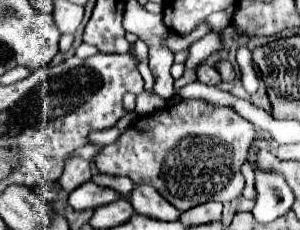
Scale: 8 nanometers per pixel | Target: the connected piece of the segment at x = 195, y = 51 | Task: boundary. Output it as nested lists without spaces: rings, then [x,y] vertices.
[[[209,33],[209,35],[205,35],[203,39],[191,43],[191,47],[189,47],[189,57],[187,57],[187,61],[185,61],[185,73],[183,73],[181,79],[175,81],[175,89],[181,89],[183,85],[195,81],[195,67],[197,67],[203,59],[207,59],[209,55],[217,53],[219,49],[221,49],[221,39],[219,39],[217,33]]]

